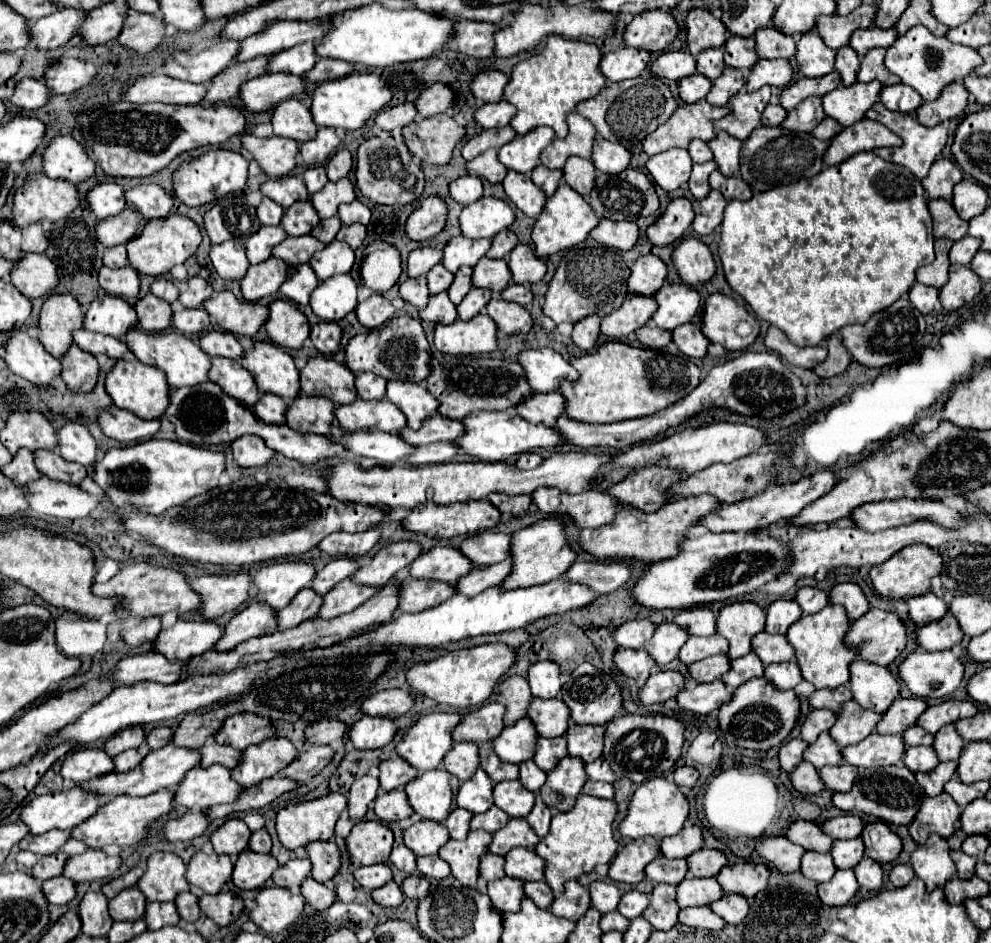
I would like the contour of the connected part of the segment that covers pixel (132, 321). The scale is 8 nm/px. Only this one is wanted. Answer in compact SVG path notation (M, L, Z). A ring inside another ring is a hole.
M105 294L91 302L83 326L91 332L109 334L113 338L123 338L127 330L137 324L135 308L129 306L123 298Z

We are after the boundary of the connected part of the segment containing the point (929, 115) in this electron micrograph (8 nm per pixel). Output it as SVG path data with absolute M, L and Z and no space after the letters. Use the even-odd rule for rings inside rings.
M961 82L947 84L947 88L943 88L943 92L939 94L939 100L923 102L923 108L919 108L919 112L915 112L915 118L923 126L935 126L943 120L961 116L967 106L967 96L969 96L969 92L965 90L965 86Z

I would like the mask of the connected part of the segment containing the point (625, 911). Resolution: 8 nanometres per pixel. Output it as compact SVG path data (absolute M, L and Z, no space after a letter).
M631 890L627 894L621 896L619 900L619 906L617 910L625 916L625 918L637 918L643 914L643 910L649 906L649 896L643 894L643 892L637 892L637 890Z

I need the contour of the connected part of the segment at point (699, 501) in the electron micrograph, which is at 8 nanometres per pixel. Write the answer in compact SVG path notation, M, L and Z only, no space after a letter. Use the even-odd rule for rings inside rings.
M689 496L689 498L675 498L661 506L657 512L639 512L639 508L623 506L611 524L605 524L595 530L581 532L581 548L595 554L599 560L667 560L679 552L679 538L687 538L687 532L719 506L719 500L713 496Z

